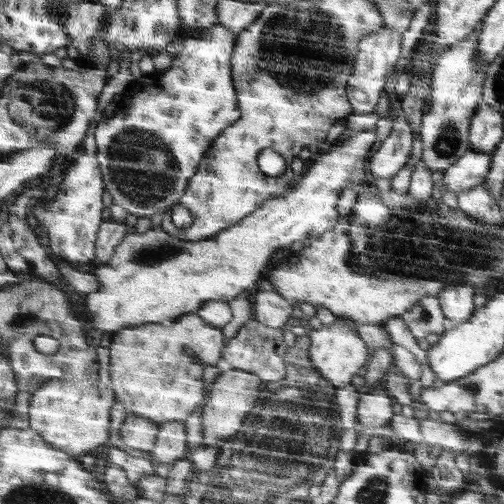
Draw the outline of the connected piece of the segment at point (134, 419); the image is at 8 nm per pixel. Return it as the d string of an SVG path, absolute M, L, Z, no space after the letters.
M129 414L120 434L126 445L150 453L157 447L161 425L149 418Z

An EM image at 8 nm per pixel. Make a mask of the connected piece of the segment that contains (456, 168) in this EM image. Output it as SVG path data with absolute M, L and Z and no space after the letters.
M468 150L458 162L444 172L440 190L451 190L458 195L473 186L483 184L489 174L492 160L490 153Z

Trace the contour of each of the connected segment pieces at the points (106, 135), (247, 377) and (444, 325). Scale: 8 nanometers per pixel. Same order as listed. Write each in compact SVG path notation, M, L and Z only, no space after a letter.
M216 25L207 30L202 37L184 38L183 49L174 57L172 67L164 73L154 71L150 75L137 80L132 89L124 94L121 105L117 106L116 114L104 115L96 125L96 141L98 145L97 158L104 173L107 190L112 194L115 204L122 206L128 213L137 217L151 218L155 214L164 215L178 204L188 191L193 176L206 158L206 154L213 148L213 143L229 127L238 123L240 119L240 106L238 105L238 92L233 76L233 56L237 47L239 34L226 25Z
M240 369L222 372L210 388L210 398L204 407L203 424L206 444L216 444L222 438L232 438L238 434L240 424L245 422L246 416L255 411L257 396L259 395L262 380L254 373Z
M435 296L421 298L410 310L401 314L400 318L421 345L424 345L428 334L442 335L450 326Z

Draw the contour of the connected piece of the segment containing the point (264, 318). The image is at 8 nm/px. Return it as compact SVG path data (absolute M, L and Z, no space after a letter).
M260 291L254 298L253 318L260 324L280 328L288 322L292 306L276 291Z

